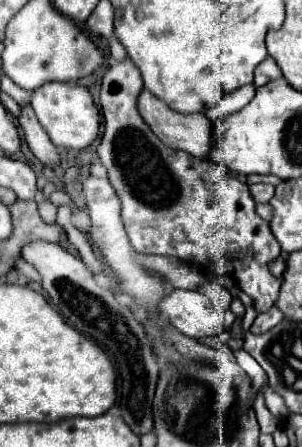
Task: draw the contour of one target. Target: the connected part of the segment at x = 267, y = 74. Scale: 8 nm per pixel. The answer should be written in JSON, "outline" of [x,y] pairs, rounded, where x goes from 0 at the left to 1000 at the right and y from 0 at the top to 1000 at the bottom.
{"outline":[[[881,128],[881,132],[848,150],[848,163],[841,163],[841,190],[848,190],[848,195],[868,195],[874,186],[907,181],[907,177],[927,177],[927,172],[934,172],[927,150],[907,141],[901,128]]]}

